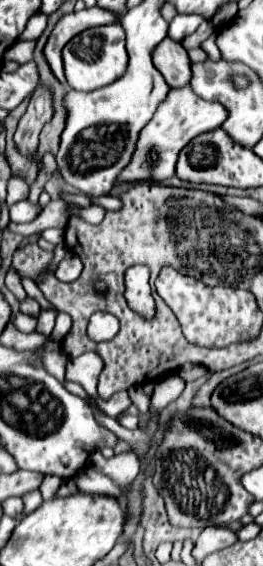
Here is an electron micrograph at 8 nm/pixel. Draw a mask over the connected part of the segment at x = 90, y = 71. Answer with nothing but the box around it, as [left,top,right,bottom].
[63,24,127,92]

